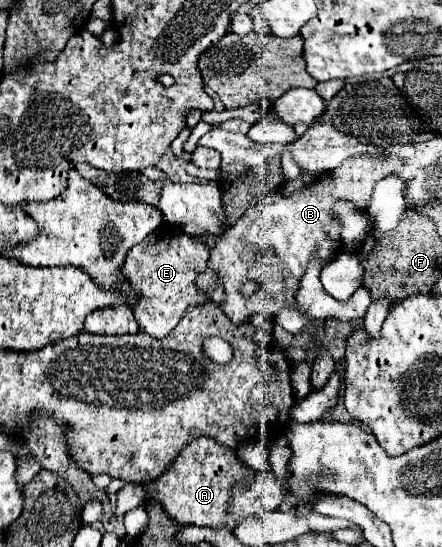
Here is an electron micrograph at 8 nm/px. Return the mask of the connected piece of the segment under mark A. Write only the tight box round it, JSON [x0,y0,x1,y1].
[141,437,255,527]

